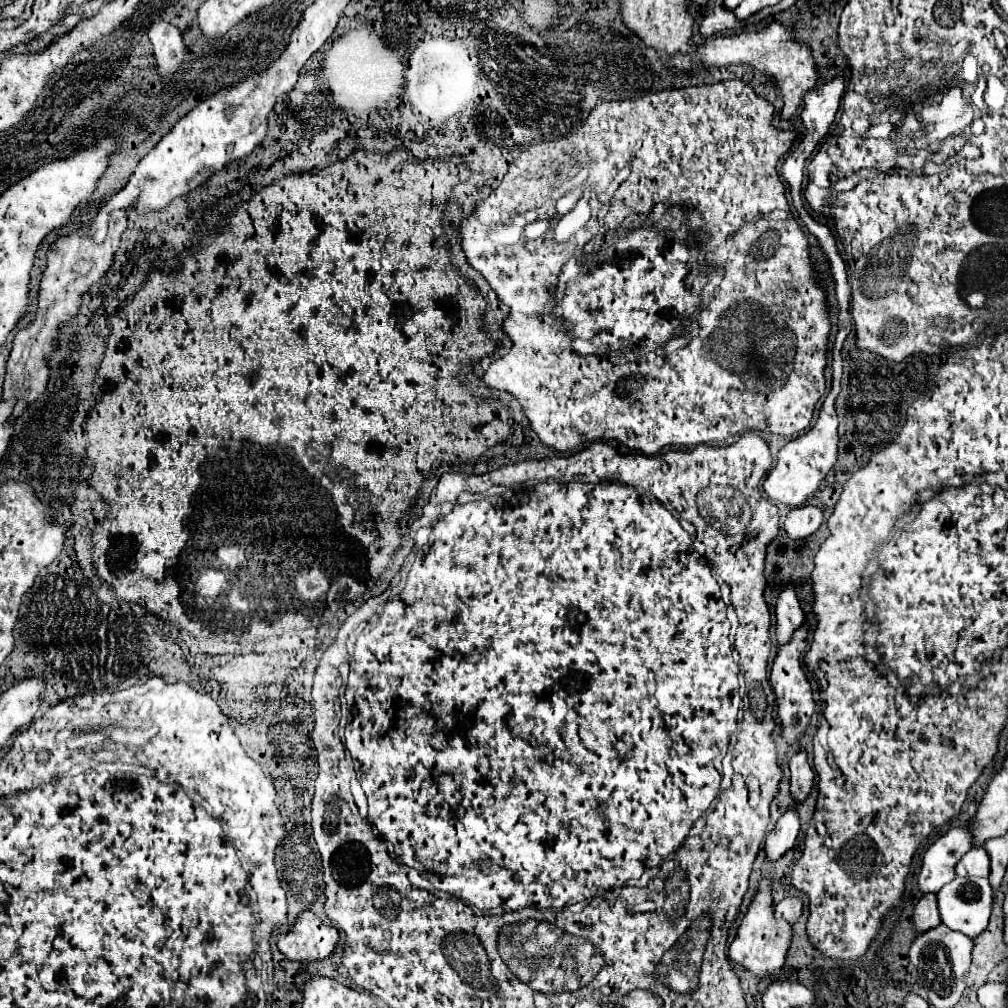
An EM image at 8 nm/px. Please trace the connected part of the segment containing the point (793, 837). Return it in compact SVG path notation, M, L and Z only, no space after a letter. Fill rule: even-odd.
M797 810L783 812L783 816L777 820L775 828L767 834L767 840L765 840L767 860L775 862L789 848L793 848L795 842L797 842L797 834L799 834L799 814L797 814Z

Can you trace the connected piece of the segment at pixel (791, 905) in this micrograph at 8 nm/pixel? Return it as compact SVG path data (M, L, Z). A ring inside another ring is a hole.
M787 896L775 906L775 916L793 924L801 916L801 910L803 910L803 900L797 896Z

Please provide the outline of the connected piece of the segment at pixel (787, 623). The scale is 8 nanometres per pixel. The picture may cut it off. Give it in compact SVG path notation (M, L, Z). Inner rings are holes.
M785 582L777 606L775 606L775 616L777 616L777 640L779 644L787 644L791 634L803 624L805 614L801 610L801 604L797 600L795 592L795 582Z

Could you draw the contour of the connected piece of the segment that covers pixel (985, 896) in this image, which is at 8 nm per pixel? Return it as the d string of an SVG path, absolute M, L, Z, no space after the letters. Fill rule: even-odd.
M955 878L937 892L941 922L971 938L987 928L991 886L987 878Z

